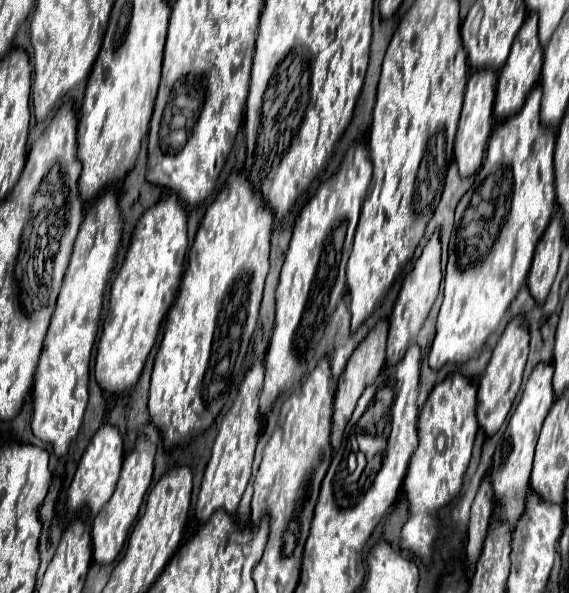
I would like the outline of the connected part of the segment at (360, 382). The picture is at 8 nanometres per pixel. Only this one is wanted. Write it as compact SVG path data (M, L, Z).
M379 320L375 324L373 330L369 330L367 338L355 348L355 352L351 354L339 384L337 384L337 392L335 392L335 406L333 406L333 432L331 432L331 440L333 440L333 448L339 448L341 440L343 440L343 430L355 410L355 404L359 400L359 396L363 394L363 390L373 384L373 380L379 376L383 362L385 362L385 340L387 340L387 320Z

